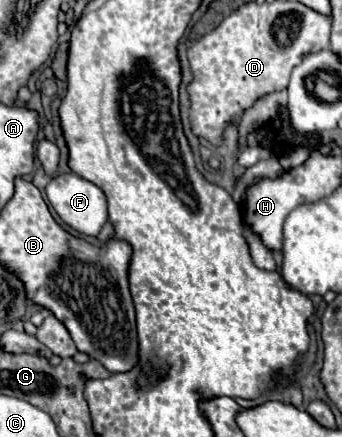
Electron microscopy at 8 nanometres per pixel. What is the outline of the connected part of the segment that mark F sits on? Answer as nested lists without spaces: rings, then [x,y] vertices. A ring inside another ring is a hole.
[[[73,172],[53,178],[45,192],[47,192],[47,200],[51,202],[51,206],[59,214],[59,218],[63,222],[67,222],[82,236],[97,236],[99,230],[103,228],[103,224],[107,222],[107,200],[105,200],[103,190],[97,188],[95,184],[75,176]]]

